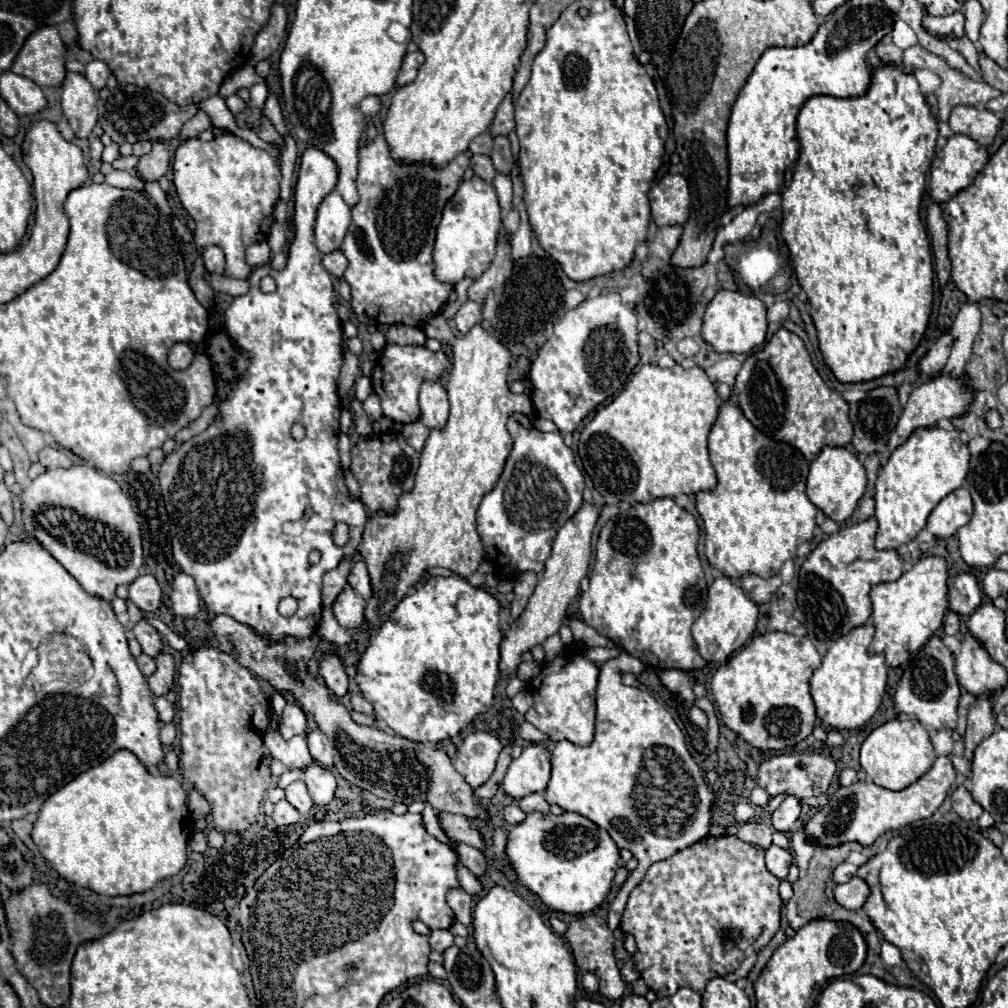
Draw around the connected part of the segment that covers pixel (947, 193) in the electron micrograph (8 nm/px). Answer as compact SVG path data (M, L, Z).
M953 134L931 162L931 182L929 182L931 198L937 204L945 204L951 196L955 196L957 192L961 192L971 184L971 180L979 174L979 170L987 164L987 160L989 160L989 152L981 144L977 144L969 136Z

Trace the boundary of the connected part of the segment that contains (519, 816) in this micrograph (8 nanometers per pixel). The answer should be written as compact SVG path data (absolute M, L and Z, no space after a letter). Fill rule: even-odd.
M511 804L511 806L505 806L503 816L505 816L505 820L507 820L511 826L517 826L517 824L521 824L521 822L525 820L525 816L527 816L527 814L525 814L519 806Z

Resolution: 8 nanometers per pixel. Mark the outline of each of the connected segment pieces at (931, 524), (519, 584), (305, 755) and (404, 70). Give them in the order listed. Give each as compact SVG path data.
M957 488L955 492L947 494L927 518L927 530L937 538L953 536L961 526L971 520L973 514L973 500L967 488Z
M525 572L523 576L519 576L515 580L515 588L513 588L515 600L511 602L511 618L513 620L517 620L523 614L529 598L535 590L535 584L537 584L537 574L533 574L533 572Z
M271 726L267 732L265 732L265 746L267 750L271 752L273 758L281 760L285 768L289 770L305 770L313 764L313 758L309 754L309 748L307 748L307 742L305 738L301 736L293 736L291 740L283 740L277 732L277 726Z
M419 50L405 54L403 64L401 64L401 72L399 72L399 78L397 78L397 84L399 86L411 84L417 78L417 72L419 72L419 68L421 68L423 62L425 62L425 56Z

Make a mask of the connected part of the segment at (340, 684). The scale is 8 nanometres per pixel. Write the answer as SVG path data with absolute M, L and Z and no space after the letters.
M335 654L323 656L319 668L321 668L321 676L325 678L325 684L331 690L331 694L335 698L343 698L347 694L347 674L341 666L341 660Z

